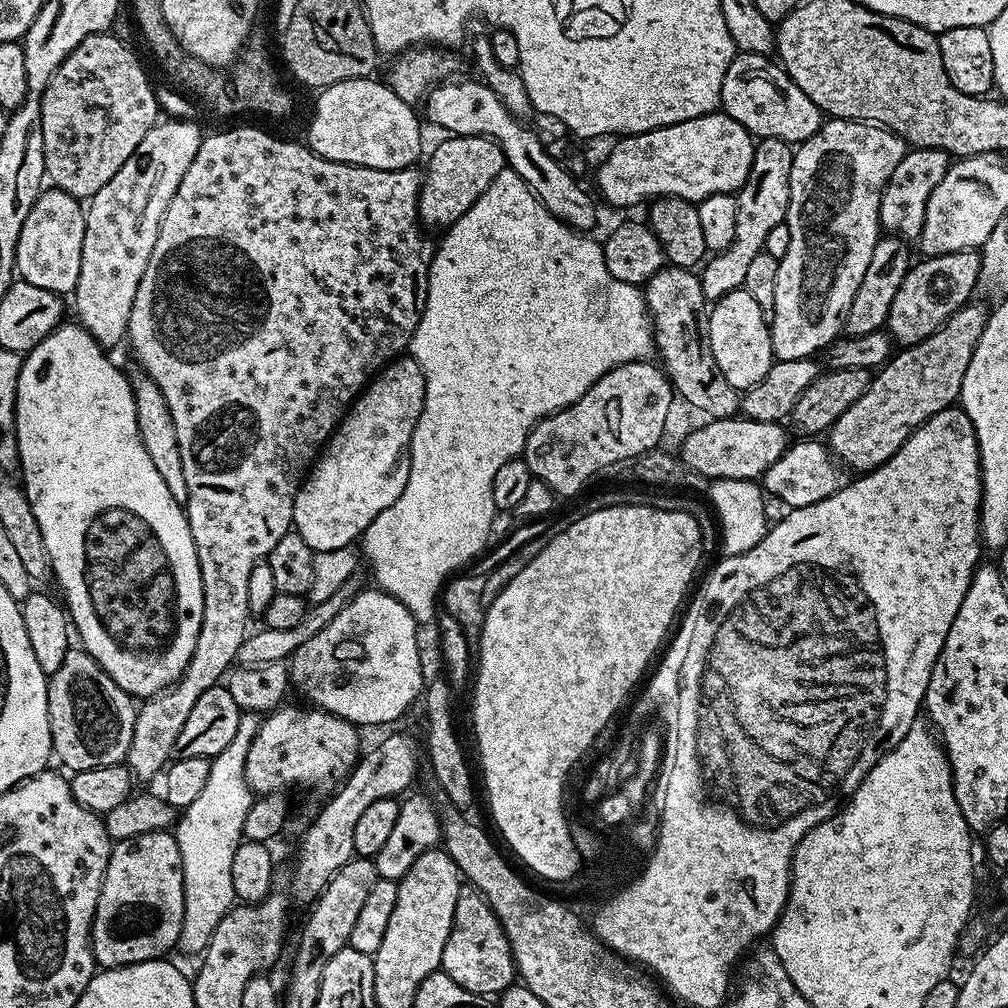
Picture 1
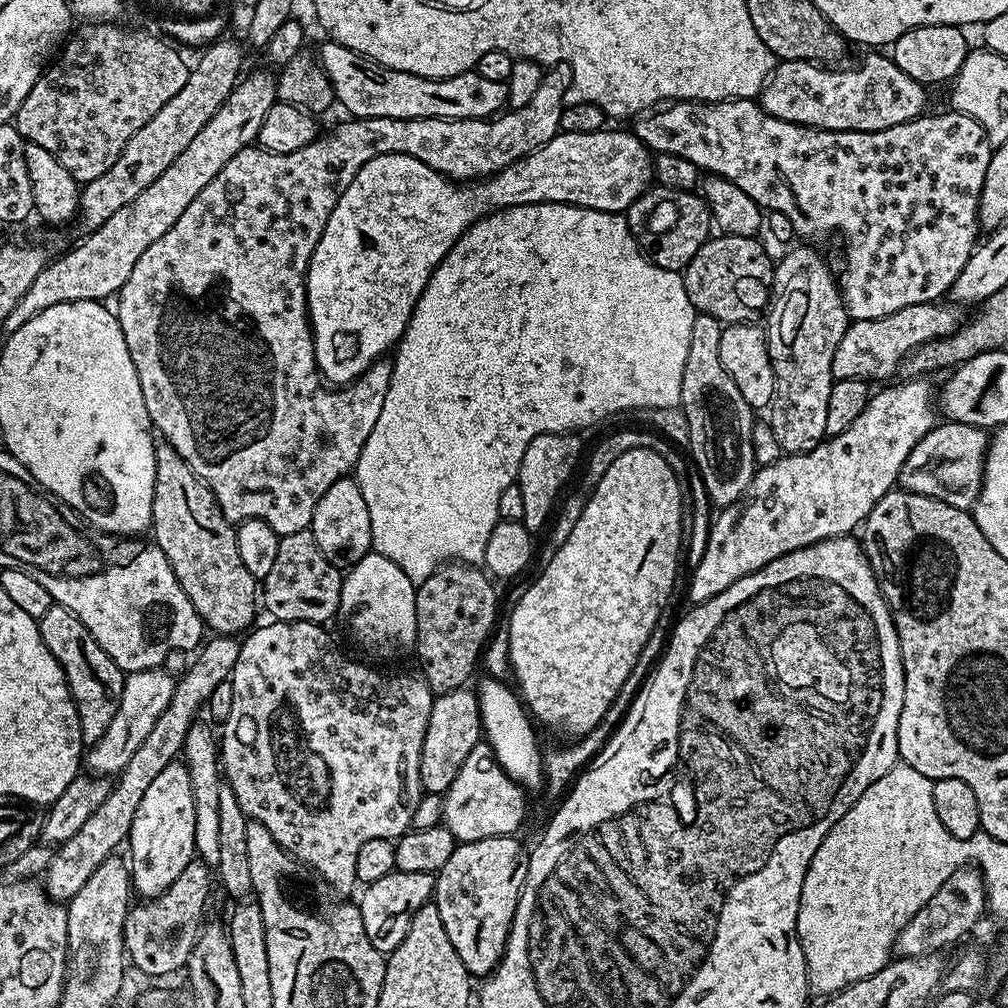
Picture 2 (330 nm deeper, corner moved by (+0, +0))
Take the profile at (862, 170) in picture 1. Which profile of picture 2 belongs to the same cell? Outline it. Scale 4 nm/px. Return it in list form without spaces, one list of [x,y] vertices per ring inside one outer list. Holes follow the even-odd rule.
[[[795,248],[788,250],[793,252],[786,253],[775,265],[770,307],[766,312],[768,353],[774,370],[774,398],[770,405],[770,423],[774,438],[778,438],[778,446],[784,454],[809,452],[825,439],[826,409],[830,407],[830,390],[834,383],[834,350],[838,350],[838,342],[842,342],[842,334],[846,334],[850,323],[837,277],[828,273],[823,258],[814,249]]]

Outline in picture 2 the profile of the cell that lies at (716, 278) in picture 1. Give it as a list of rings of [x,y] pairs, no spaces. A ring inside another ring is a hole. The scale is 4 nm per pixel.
[[[697,314],[694,318],[694,327],[690,329],[690,351],[686,354],[686,366],[682,370],[682,394],[679,403],[679,407],[683,408],[686,414],[686,422],[690,422],[690,442],[687,451],[690,453],[691,463],[700,473],[708,491],[708,498],[717,509],[729,508],[736,503],[746,486],[750,486],[752,476],[758,467],[752,445],[754,409],[748,405],[746,398],[742,398],[738,386],[734,386],[734,378],[726,374],[726,366],[722,366],[724,329],[725,325],[720,324],[718,318],[710,318],[703,314]]]

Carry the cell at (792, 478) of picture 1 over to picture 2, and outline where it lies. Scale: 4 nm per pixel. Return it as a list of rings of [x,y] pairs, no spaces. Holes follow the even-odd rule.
[[[937,423],[910,450],[910,458],[902,462],[899,487],[905,492],[938,498],[955,508],[971,509],[984,481],[984,456],[988,453],[989,439],[989,433],[978,426]]]

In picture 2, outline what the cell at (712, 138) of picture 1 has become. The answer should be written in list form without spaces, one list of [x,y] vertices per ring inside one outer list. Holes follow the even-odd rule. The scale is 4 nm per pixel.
[[[605,130],[594,134],[566,134],[559,131],[554,138],[550,138],[550,142],[546,142],[530,155],[523,156],[518,162],[498,170],[492,176],[485,176],[483,180],[471,182],[450,180],[438,170],[426,166],[424,160],[414,158],[405,152],[382,154],[370,158],[370,162],[366,162],[366,166],[362,166],[362,170],[358,170],[358,174],[354,174],[354,182],[350,182],[350,186],[346,186],[346,194],[342,194],[342,198],[338,198],[338,206],[334,206],[334,210],[326,222],[326,230],[322,230],[322,238],[318,238],[318,246],[314,246],[314,254],[310,254],[308,273],[304,276],[306,298],[308,299],[308,321],[312,324],[312,345],[316,355],[316,369],[320,371],[321,377],[329,385],[343,386],[351,384],[372,363],[381,359],[385,354],[391,353],[399,344],[404,331],[408,329],[410,314],[414,314],[414,306],[418,302],[418,298],[422,298],[422,290],[428,279],[434,274],[434,270],[442,262],[442,258],[446,258],[446,254],[454,246],[454,242],[458,242],[461,234],[472,224],[477,224],[483,216],[489,216],[492,212],[499,212],[500,209],[509,208],[515,204],[569,204],[579,208],[624,214],[642,193],[648,191],[653,180],[653,153],[649,152],[648,147],[628,130],[624,130],[624,132]]]

